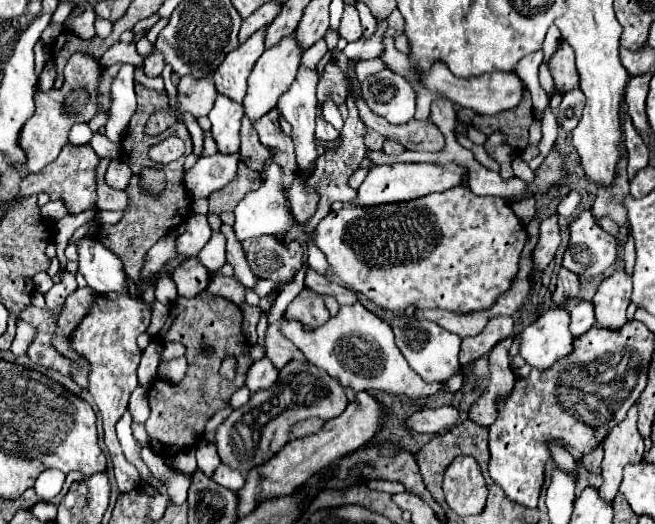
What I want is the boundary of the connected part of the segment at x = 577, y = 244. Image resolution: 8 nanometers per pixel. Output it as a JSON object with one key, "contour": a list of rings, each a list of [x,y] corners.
{"contour":[[[583,211],[579,217],[569,221],[569,245],[563,253],[563,267],[573,271],[579,277],[597,277],[601,275],[607,267],[615,263],[617,257],[617,243],[615,237],[605,233],[597,223],[591,211]]]}

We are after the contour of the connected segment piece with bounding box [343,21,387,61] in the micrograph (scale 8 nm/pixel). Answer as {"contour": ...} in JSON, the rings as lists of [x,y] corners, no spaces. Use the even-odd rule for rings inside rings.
{"contour":[[[377,21],[377,31],[371,37],[361,37],[355,43],[347,43],[343,53],[355,61],[379,59],[383,55],[383,49],[385,49],[385,45],[383,45],[385,31],[387,31],[387,21]]]}

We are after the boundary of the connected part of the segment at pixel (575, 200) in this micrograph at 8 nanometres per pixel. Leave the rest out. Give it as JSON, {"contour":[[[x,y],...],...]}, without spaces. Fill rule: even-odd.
{"contour":[[[569,193],[559,205],[557,205],[557,213],[559,215],[563,215],[563,217],[573,217],[573,213],[575,213],[575,209],[579,207],[579,203],[581,203],[581,197],[579,197],[579,193]]]}

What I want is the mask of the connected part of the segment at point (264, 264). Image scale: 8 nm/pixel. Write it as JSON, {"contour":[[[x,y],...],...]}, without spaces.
{"contour":[[[261,235],[257,239],[243,241],[243,249],[253,273],[259,279],[289,281],[301,267],[303,247],[297,243],[297,253],[293,253],[285,243],[271,235]]]}

